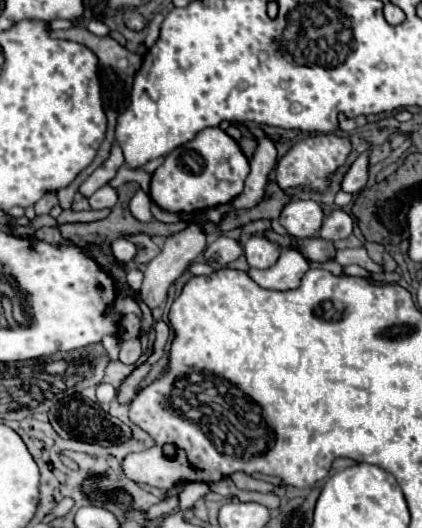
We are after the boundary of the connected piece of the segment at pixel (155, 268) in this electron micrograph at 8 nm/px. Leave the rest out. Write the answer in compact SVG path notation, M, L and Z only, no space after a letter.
M227 204L227 206L211 208L211 210L203 212L201 216L197 216L195 222L193 222L187 230L183 230L183 232L179 232L179 234L175 234L175 236L169 236L169 238L165 240L165 246L163 246L161 254L157 254L157 256L145 266L145 280L143 280L143 286L141 286L141 296L143 296L145 304L149 304L149 308L157 308L157 306L165 300L169 286L171 286L171 284L183 274L183 270L203 252L203 248L205 248L205 244L207 244L207 236L205 236L203 228L201 228L201 222L205 222L205 220L219 222L221 216L223 216L229 208L231 208L229 204Z

